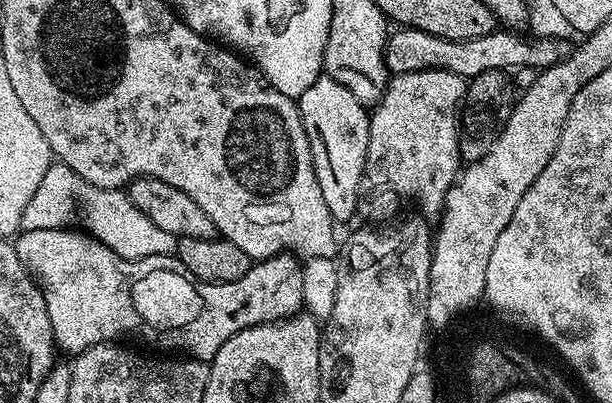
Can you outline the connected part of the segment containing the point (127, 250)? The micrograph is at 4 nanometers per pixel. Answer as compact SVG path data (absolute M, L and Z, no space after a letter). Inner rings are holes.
M55 160L45 172L45 176L41 180L41 184L37 187L37 192L33 192L33 196L29 199L29 205L25 208L25 216L21 216L21 227L23 230L36 230L37 228L49 228L50 230L58 230L64 225L63 222L71 214L71 205L75 202L75 206L79 209L79 214L83 217L83 222L91 237L96 238L101 244L105 244L105 248L109 248L119 258L125 260L145 260L149 256L165 256L166 254L174 255L177 250L177 240L169 232L163 231L157 224L153 224L153 220L149 220L149 216L145 216L143 212L138 211L137 206L133 204L133 200L129 200L126 189L106 190L105 188L97 188L93 184L89 184L85 180L81 180L81 176L77 176L77 172L73 172L73 168L69 168L64 162Z

